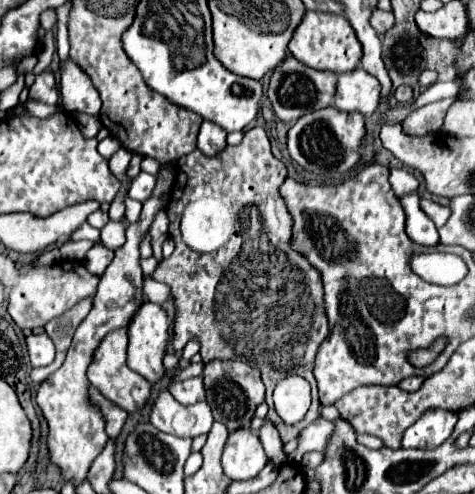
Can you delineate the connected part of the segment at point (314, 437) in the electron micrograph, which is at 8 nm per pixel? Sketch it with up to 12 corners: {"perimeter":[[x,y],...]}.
{"perimeter":[[325,418],[311,422],[297,436],[298,447],[287,457],[300,463],[309,450],[325,452],[333,424]]}

